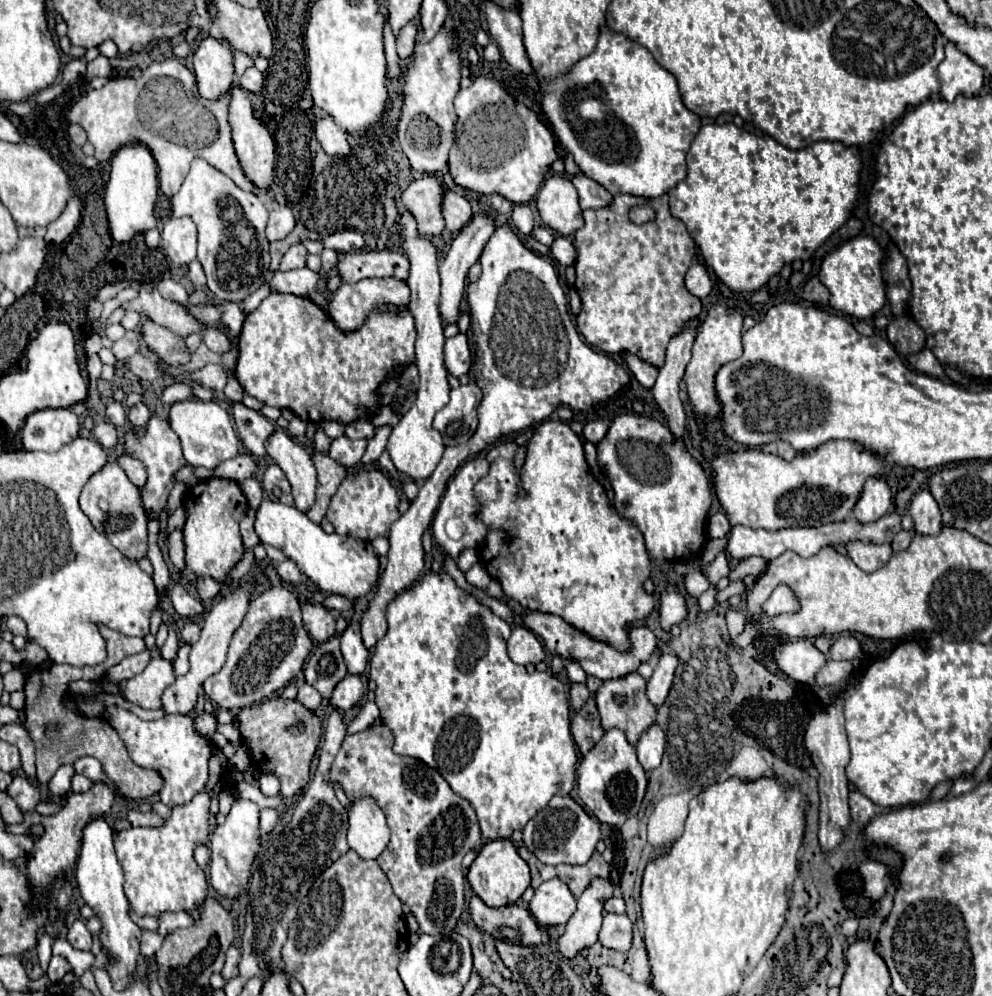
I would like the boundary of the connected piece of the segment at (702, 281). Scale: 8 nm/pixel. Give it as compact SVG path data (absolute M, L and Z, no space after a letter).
M696 262L688 272L686 272L686 288L698 296L700 300L704 300L710 292L712 292L712 278L708 268L702 262Z

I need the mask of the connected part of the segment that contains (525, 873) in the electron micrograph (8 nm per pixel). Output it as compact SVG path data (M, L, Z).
M494 840L494 842L484 844L482 850L478 852L474 864L470 866L468 882L472 890L484 900L484 904L500 908L500 906L514 904L516 900L520 900L524 890L530 886L530 868L520 858L520 854L516 852L510 840Z

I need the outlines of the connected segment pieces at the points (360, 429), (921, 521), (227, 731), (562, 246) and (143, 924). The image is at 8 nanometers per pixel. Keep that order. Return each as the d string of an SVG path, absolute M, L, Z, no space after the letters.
M352 422L346 426L346 432L344 432L348 438L370 438L374 434L374 426L368 424L368 422Z
M920 490L912 496L910 516L914 520L916 532L922 536L936 536L936 532L940 532L940 528L942 528L940 510L938 510L938 504L932 498L930 490Z
M217 723L216 731L223 734L223 736L235 745L241 743L241 736L238 730L232 724Z
M558 236L554 240L554 244L550 246L550 250L552 250L552 256L564 266L572 266L576 262L576 250L574 250L572 242L564 236Z
M130 910L130 918L138 928L146 928L146 930L156 930L158 928L158 920L154 916L138 916L134 910Z

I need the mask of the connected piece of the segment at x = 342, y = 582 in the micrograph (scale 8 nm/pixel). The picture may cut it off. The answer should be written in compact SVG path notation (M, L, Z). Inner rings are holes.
M264 498L256 510L254 530L262 544L280 548L322 592L358 600L368 594L378 580L378 558L374 556L370 542L362 542L352 536L326 534L318 524L314 524L294 506Z

